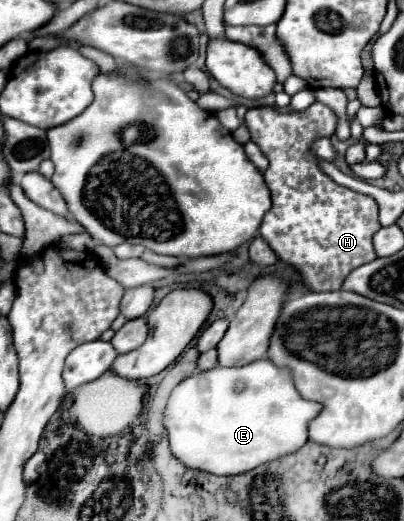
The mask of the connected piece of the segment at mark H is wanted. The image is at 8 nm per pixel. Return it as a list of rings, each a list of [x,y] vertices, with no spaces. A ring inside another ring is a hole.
[[[321,102],[293,114],[251,108],[247,110],[245,124],[251,132],[251,142],[269,158],[265,182],[271,188],[272,207],[261,222],[261,236],[269,240],[283,262],[301,272],[307,288],[315,292],[339,290],[351,270],[375,258],[371,238],[381,224],[375,198],[333,182],[319,168],[319,158],[311,154],[311,144],[317,138],[335,132],[335,114]]]

